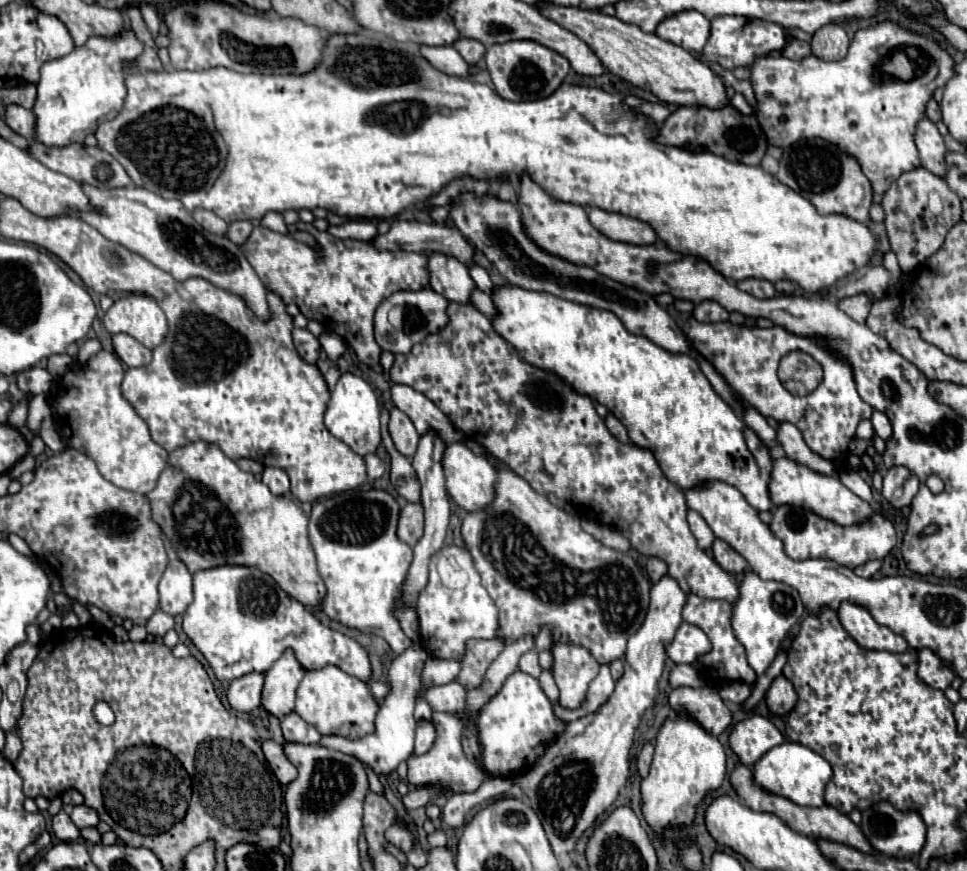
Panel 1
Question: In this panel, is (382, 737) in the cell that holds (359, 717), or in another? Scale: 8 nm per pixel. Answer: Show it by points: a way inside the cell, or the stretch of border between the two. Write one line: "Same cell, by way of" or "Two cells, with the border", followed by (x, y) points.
Two cells, with the border (321, 735), (339, 735), (351, 740), (358, 740), (360, 737), (373, 733), (379, 702)

